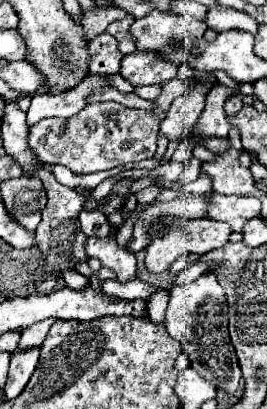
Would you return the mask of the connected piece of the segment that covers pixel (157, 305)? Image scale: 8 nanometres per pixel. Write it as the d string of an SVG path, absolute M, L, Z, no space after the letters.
M156 290L150 300L148 300L148 310L150 310L150 318L158 324L164 322L164 312L166 312L166 304L168 304L168 290Z

